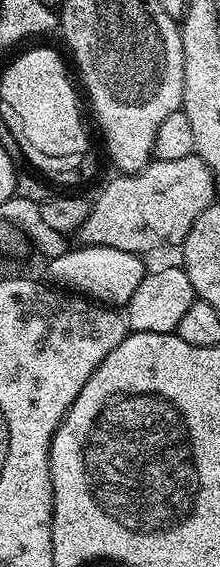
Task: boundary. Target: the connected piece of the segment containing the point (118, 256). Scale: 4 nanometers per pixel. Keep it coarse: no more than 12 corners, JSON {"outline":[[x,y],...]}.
{"outline":[[80,245],[46,263],[50,281],[112,308],[126,307],[144,259]]}

